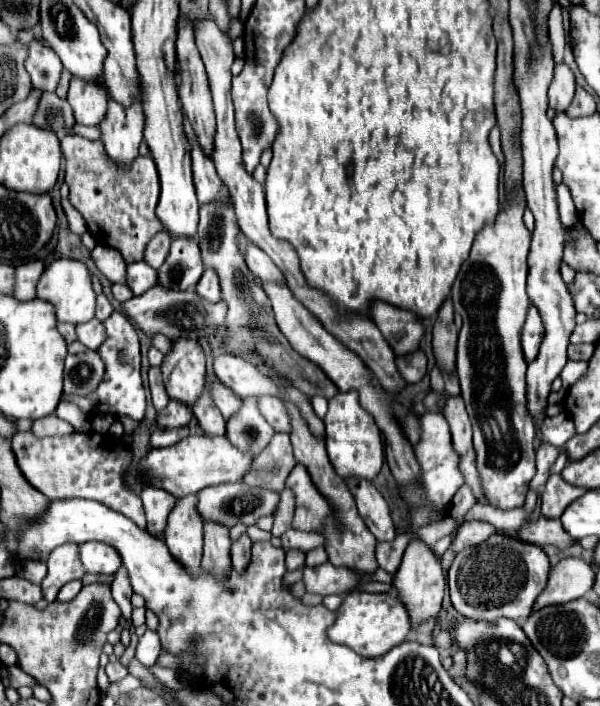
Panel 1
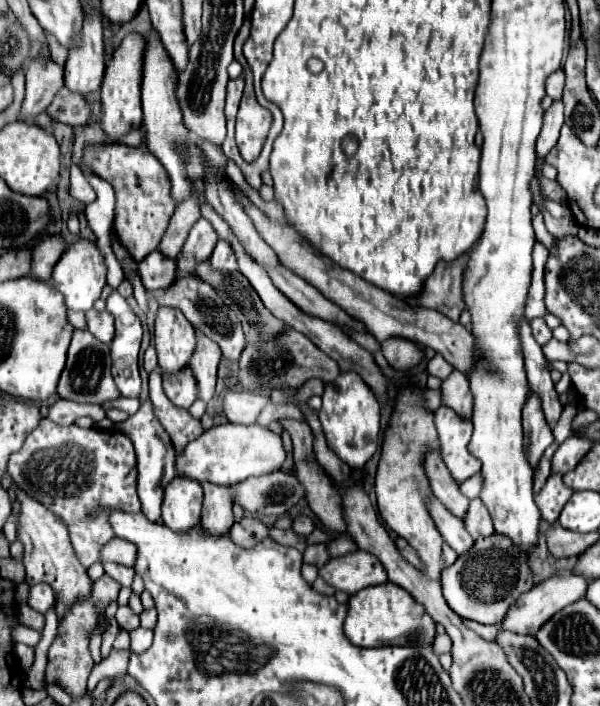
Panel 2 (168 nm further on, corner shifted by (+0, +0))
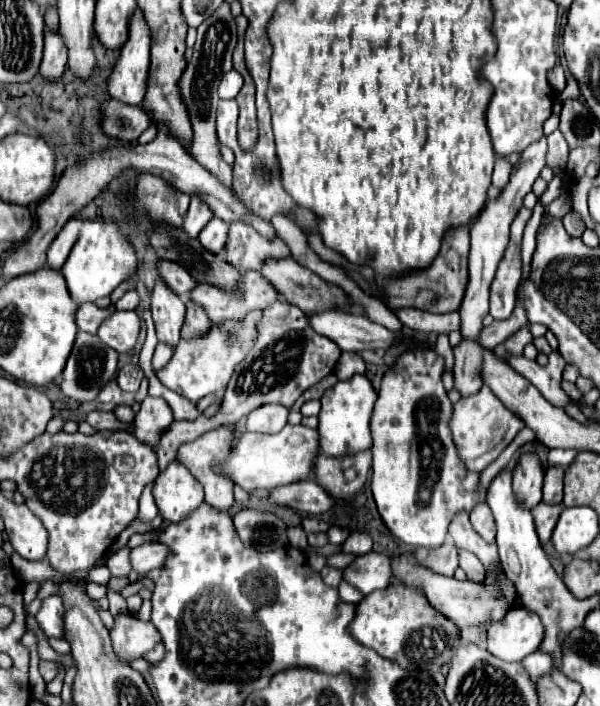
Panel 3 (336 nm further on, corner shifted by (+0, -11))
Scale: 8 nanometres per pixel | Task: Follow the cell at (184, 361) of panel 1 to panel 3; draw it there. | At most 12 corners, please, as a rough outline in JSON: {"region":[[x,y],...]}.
{"region":[[157,279],[151,313],[159,343],[177,349],[185,303]]}

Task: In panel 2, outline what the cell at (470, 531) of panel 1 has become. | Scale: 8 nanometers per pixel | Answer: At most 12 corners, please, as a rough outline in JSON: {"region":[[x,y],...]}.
{"region":[[471,500],[465,528],[473,538],[491,536],[493,522],[485,504]]}

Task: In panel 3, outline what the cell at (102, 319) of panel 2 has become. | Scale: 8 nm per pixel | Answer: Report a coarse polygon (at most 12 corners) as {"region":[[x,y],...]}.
{"region":[[115,311],[97,337],[117,353],[133,349],[141,319]]}

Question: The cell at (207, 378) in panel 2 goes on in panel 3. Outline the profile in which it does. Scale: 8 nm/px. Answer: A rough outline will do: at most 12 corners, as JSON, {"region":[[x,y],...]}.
{"region":[[187,305],[181,329],[183,339],[209,333],[209,319],[203,307]]}

